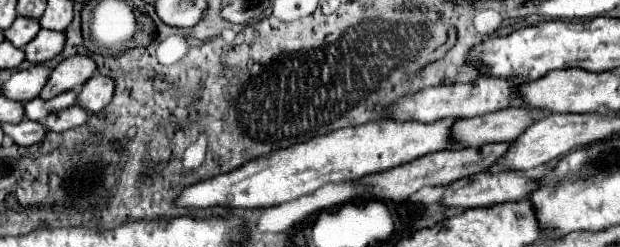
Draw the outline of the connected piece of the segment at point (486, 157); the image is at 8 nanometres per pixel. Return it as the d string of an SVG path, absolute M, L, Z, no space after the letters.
M488 143L482 147L460 147L460 149L452 149L452 151L438 151L438 153L430 153L424 157L418 157L410 163L398 165L390 171L382 171L378 175L368 175L362 181L370 183L370 195L366 195L366 199L380 199L380 201L392 201L392 203L404 203L412 193L416 193L422 187L428 185L448 185L454 183L458 179L488 171L498 159L502 159L510 149L510 143Z

